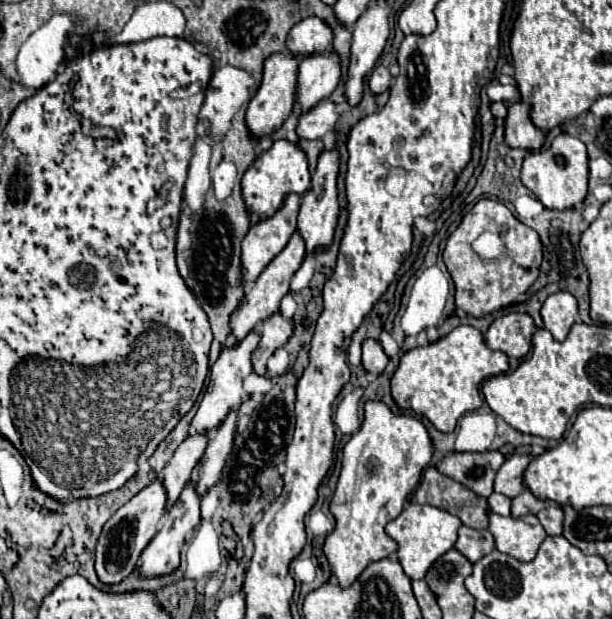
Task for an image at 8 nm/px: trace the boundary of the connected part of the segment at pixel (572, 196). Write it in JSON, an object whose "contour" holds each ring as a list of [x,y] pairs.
{"contour":[[[560,134],[554,138],[552,146],[542,152],[530,152],[524,158],[522,166],[522,184],[536,194],[536,198],[552,210],[568,210],[578,206],[586,192],[588,192],[588,156],[586,156],[586,146],[582,140],[570,136],[570,134]]]}

